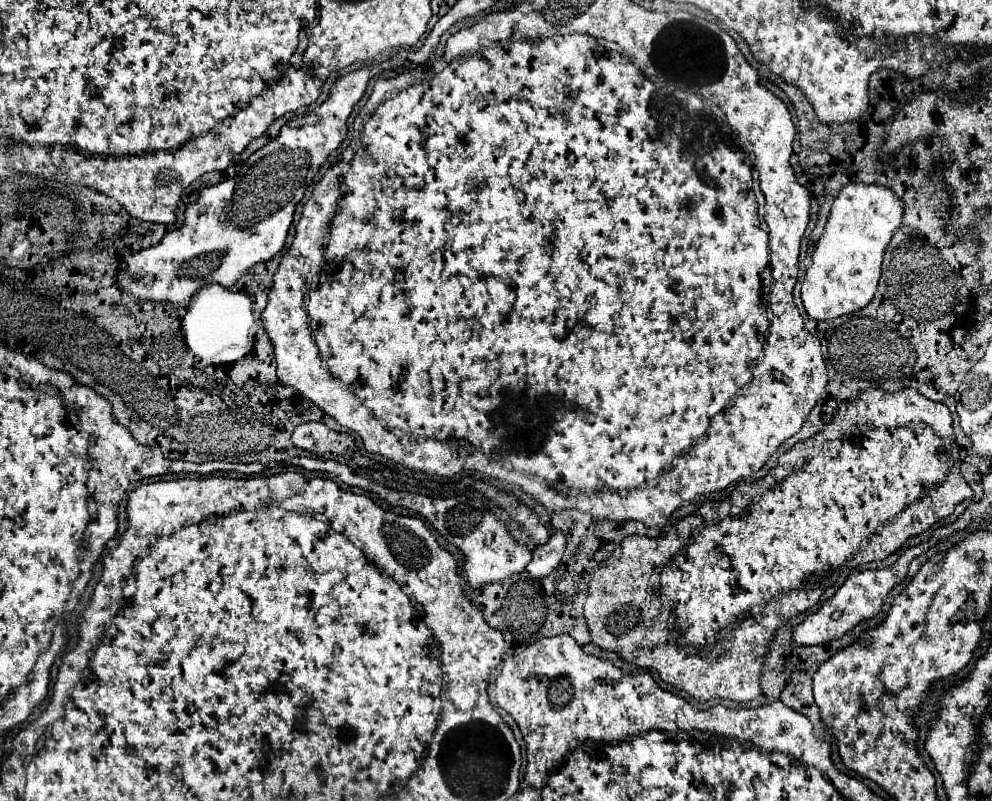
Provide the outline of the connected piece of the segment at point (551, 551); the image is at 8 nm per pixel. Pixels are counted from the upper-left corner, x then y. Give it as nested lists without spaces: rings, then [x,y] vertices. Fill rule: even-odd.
[[[554,533],[548,543],[538,545],[532,553],[532,561],[526,567],[530,571],[530,575],[536,579],[544,579],[546,575],[550,575],[558,567],[562,553],[564,553],[564,547],[566,547],[564,533]]]

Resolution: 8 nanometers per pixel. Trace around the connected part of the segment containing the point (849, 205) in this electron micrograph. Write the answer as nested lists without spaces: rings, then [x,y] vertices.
[[[852,183],[840,191],[802,285],[802,303],[810,319],[836,319],[870,303],[878,287],[884,251],[900,223],[902,203],[892,189]]]

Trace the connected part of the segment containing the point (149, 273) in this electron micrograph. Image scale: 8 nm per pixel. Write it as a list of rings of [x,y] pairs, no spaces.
[[[362,67],[358,71],[352,71],[344,77],[340,77],[330,97],[316,107],[312,113],[304,115],[300,121],[298,117],[294,121],[288,121],[280,135],[272,139],[266,147],[254,151],[248,161],[240,165],[240,171],[234,179],[222,181],[218,185],[206,187],[200,191],[200,197],[196,203],[188,205],[186,209],[186,221],[180,229],[166,233],[166,237],[156,245],[142,249],[134,255],[126,257],[126,269],[120,271],[118,283],[134,297],[140,297],[144,301],[158,301],[158,303],[176,303],[186,307],[192,299],[192,295],[202,289],[208,283],[218,283],[224,287],[236,285],[238,277],[248,271],[252,265],[272,259],[286,241],[288,229],[292,225],[296,203],[304,197],[306,185],[314,179],[318,169],[326,163],[330,153],[334,153],[340,143],[346,137],[346,119],[352,113],[354,105],[362,99],[366,87],[368,87],[368,75],[372,79],[372,67]]]

